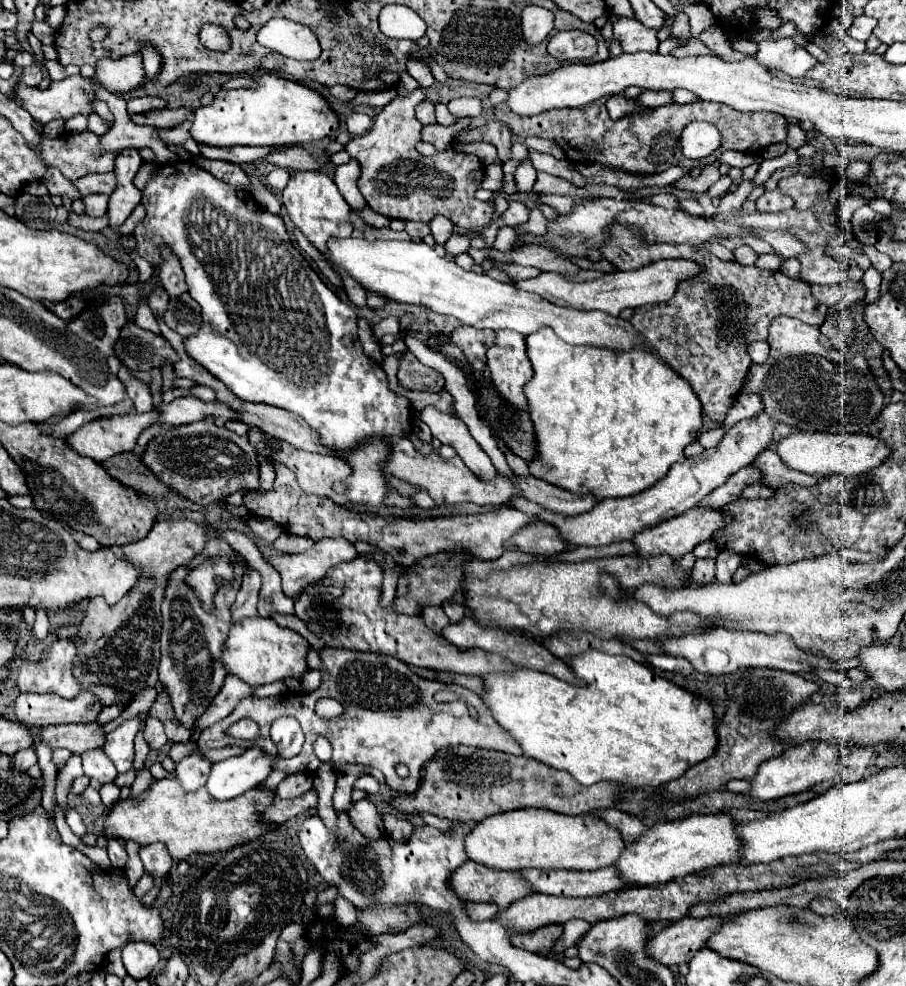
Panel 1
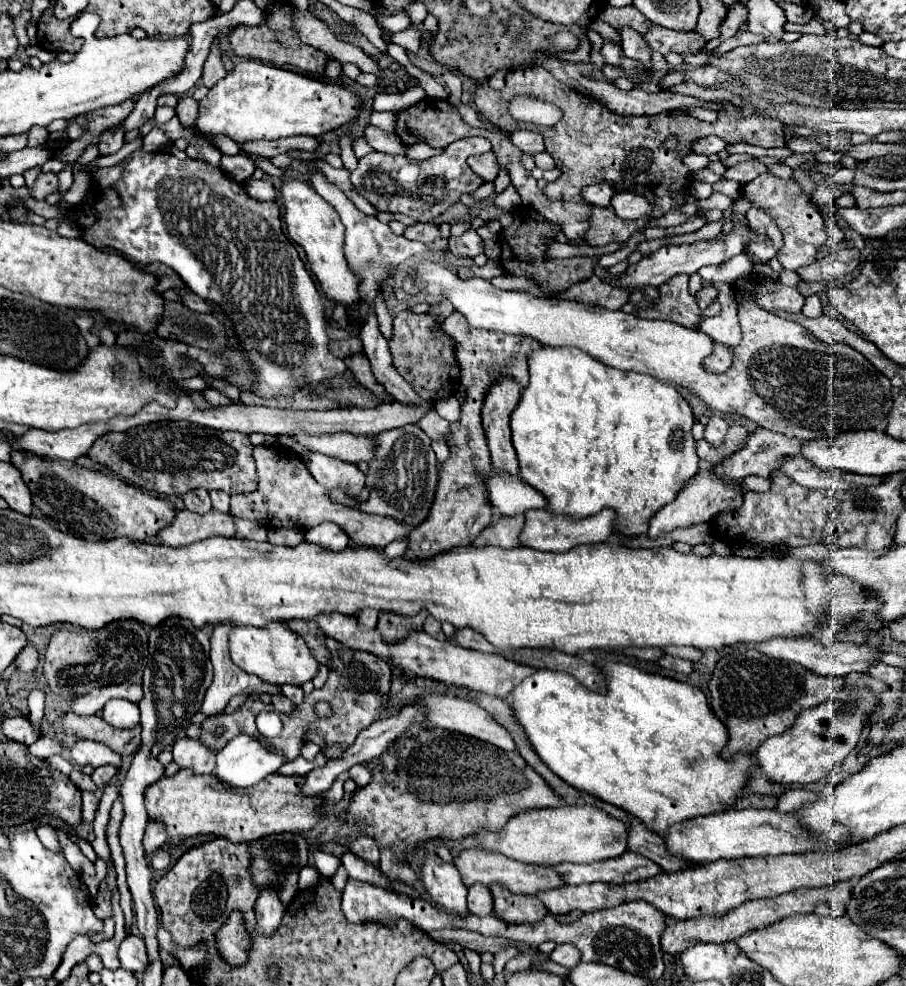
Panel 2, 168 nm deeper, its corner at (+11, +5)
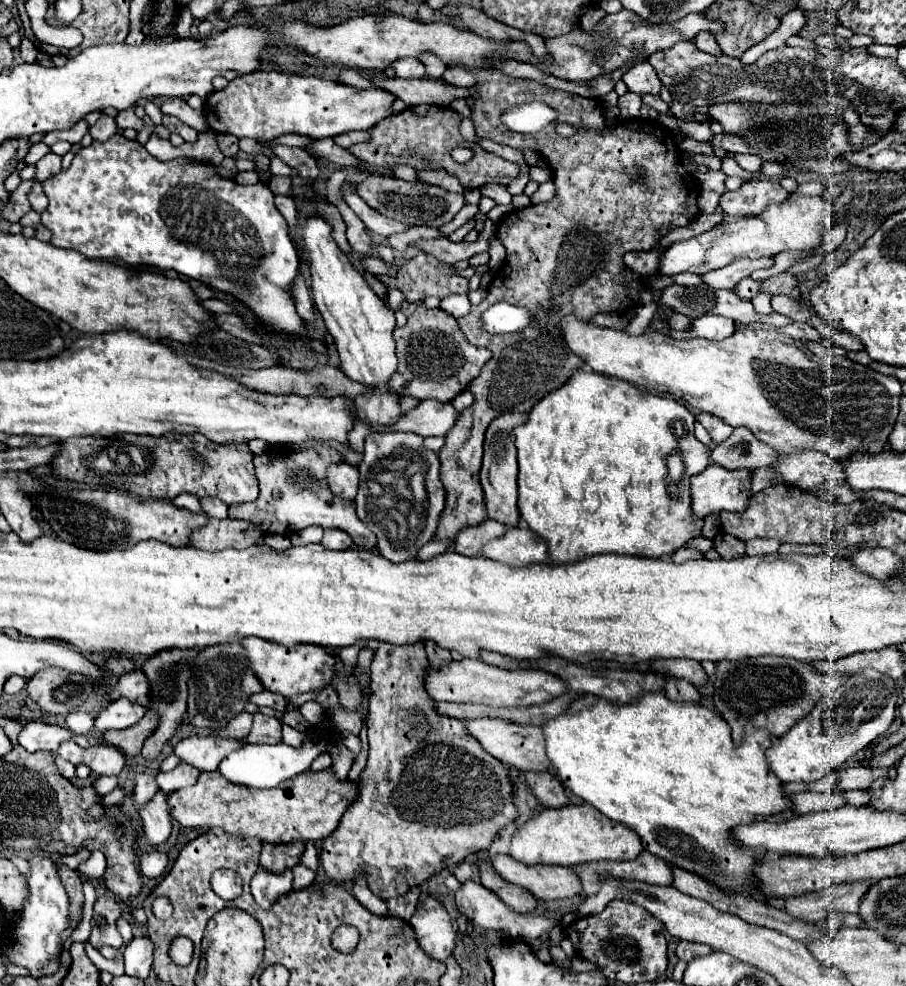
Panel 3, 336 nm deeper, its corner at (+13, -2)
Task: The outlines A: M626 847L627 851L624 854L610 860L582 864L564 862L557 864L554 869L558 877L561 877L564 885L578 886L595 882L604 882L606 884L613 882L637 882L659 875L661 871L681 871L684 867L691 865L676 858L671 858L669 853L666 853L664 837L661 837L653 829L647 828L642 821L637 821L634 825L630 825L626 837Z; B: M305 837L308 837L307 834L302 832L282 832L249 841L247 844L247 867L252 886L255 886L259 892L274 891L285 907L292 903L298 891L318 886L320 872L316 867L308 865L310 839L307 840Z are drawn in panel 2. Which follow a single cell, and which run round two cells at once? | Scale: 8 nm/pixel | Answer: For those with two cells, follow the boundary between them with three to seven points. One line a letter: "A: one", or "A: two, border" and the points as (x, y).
A: two, border (627, 851), (633, 851), (648, 857), (662, 870)
B: two, border (307, 865), (298, 873), (298, 890)

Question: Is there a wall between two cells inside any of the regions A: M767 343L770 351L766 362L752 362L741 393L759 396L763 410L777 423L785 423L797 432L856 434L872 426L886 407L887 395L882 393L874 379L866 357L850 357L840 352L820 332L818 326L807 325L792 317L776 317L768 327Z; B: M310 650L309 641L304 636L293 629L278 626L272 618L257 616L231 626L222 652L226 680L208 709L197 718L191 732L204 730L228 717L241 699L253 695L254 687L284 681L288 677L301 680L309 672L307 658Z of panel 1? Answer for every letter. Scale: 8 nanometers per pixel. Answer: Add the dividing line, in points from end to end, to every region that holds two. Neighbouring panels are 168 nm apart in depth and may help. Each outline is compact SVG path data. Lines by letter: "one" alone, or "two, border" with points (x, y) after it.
A: one
B: two, border (227, 674), (233, 674), (252, 688)

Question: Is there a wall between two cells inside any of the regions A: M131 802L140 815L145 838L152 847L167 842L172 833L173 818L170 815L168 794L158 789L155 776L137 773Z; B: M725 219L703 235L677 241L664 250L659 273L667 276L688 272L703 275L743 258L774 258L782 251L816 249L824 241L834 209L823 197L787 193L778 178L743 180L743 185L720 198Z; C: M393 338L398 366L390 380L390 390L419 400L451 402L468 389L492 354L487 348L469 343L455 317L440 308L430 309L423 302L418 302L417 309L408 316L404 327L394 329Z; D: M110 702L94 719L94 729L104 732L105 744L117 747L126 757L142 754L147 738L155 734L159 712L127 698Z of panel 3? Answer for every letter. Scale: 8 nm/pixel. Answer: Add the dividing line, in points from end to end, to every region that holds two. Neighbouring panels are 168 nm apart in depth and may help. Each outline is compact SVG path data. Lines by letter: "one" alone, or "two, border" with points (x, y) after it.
A: two, border (159, 791), (148, 799), (139, 810)
B: two, border (788, 194), (782, 201), (770, 202), (756, 215), (739, 216), (724, 214)
C: one
D: two, border (148, 710), (138, 721), (126, 728), (103, 731)

